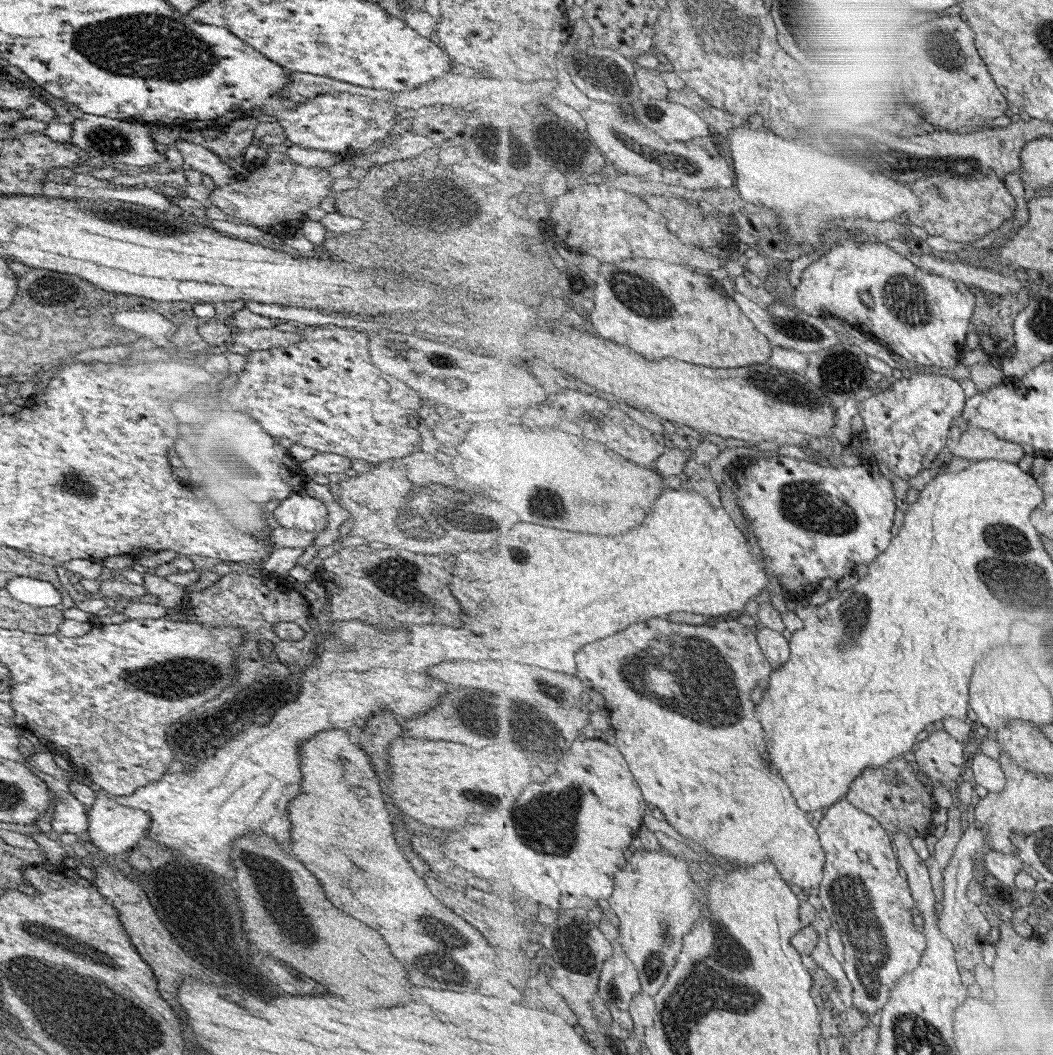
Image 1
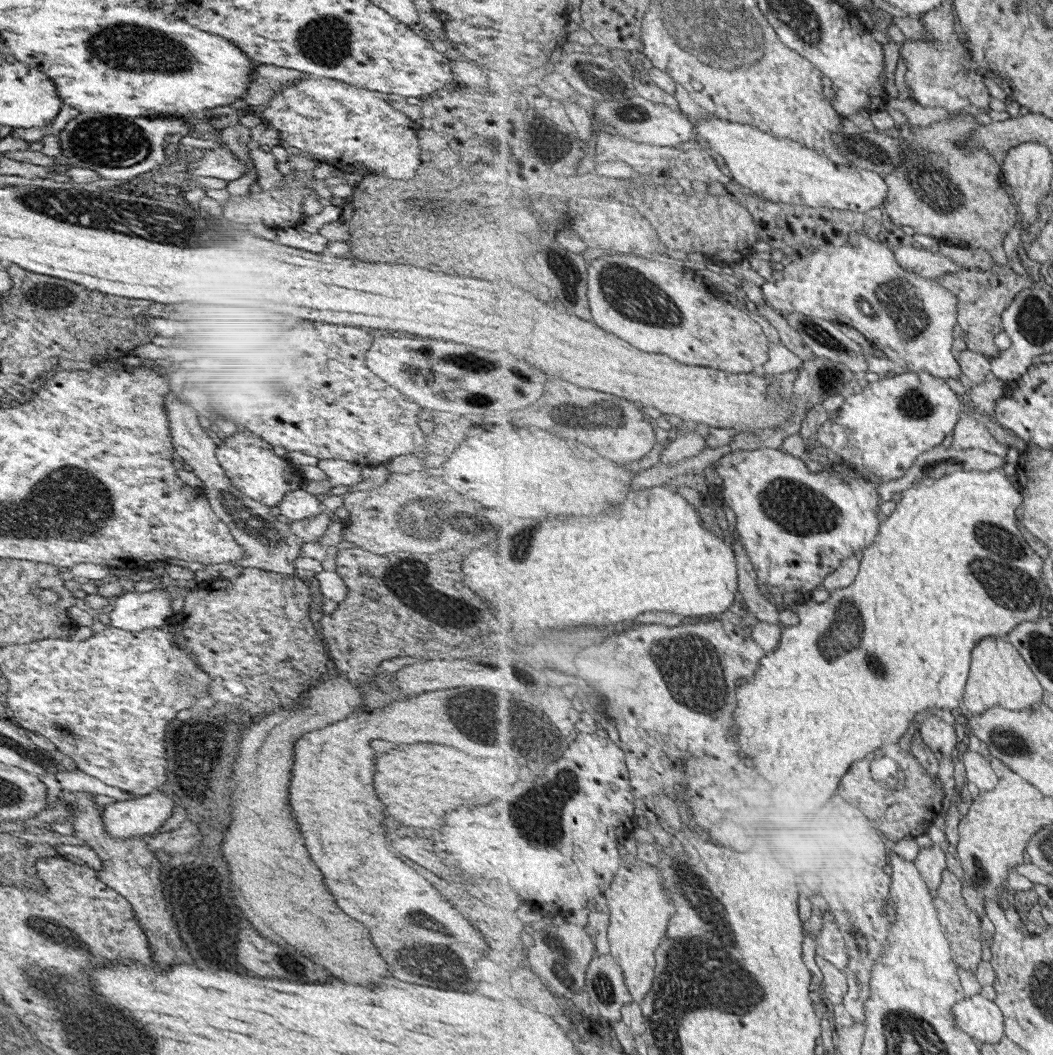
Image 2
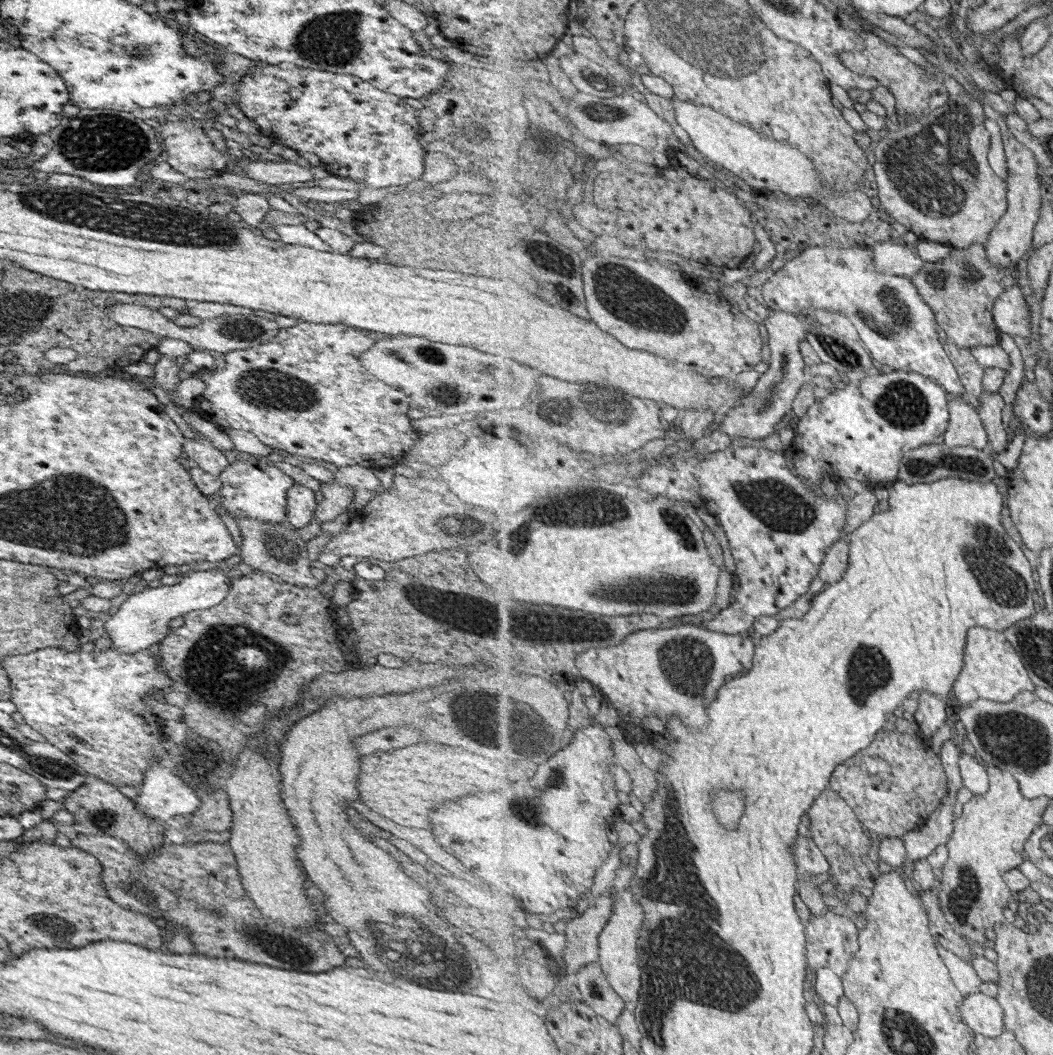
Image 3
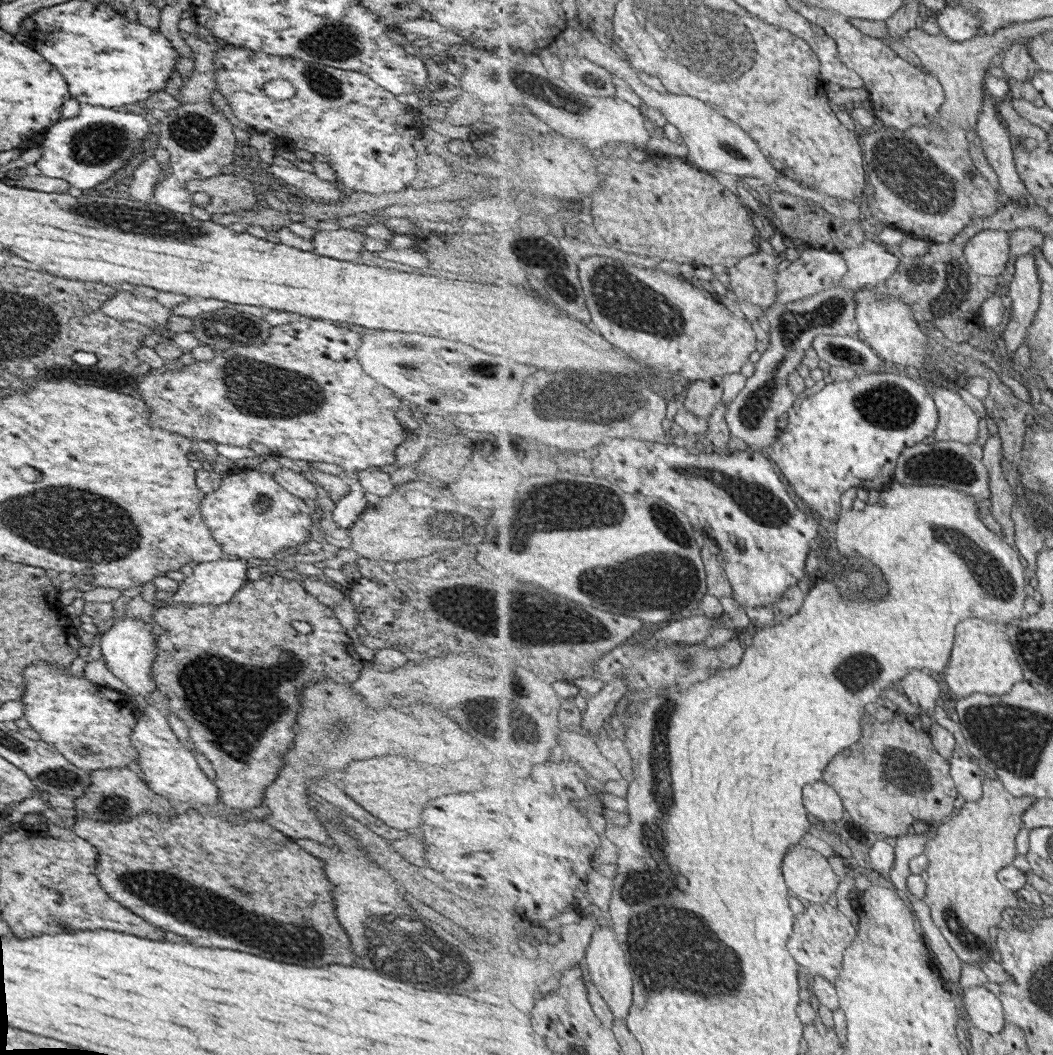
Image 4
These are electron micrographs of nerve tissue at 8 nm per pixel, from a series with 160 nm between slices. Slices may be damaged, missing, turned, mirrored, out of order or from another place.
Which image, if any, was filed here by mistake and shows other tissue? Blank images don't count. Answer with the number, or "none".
none

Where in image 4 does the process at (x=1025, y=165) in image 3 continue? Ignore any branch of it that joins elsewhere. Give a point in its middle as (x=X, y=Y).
(x=989, y=254)

